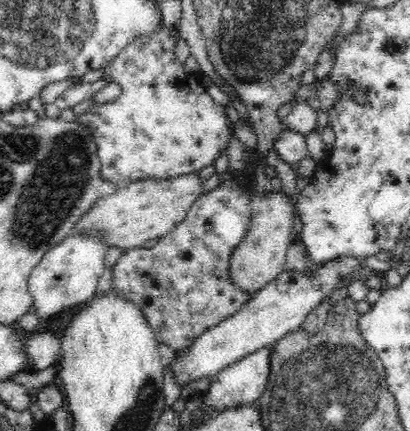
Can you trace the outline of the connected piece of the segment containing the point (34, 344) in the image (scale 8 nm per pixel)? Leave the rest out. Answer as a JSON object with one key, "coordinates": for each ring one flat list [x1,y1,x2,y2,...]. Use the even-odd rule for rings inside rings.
{"coordinates":[[46,331,27,333,25,351,32,360,31,372,39,372,48,366,56,365,61,348,60,339]]}

